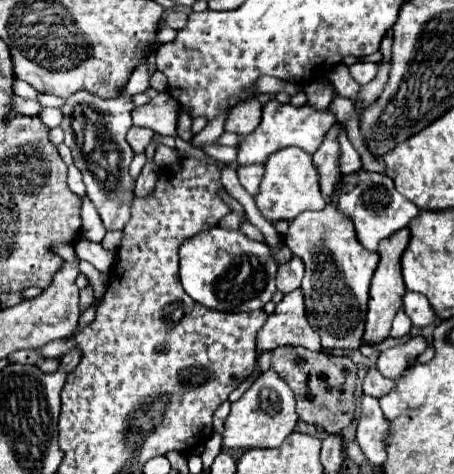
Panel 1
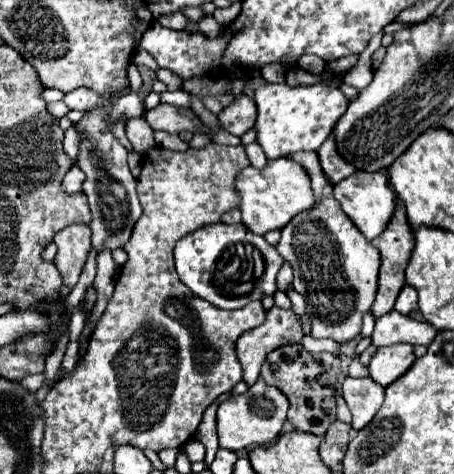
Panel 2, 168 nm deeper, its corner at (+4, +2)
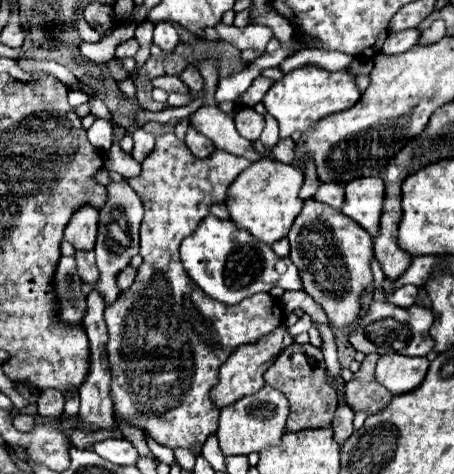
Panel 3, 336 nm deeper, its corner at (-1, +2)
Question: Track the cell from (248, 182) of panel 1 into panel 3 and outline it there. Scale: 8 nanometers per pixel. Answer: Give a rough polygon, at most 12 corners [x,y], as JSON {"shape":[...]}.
{"shape":[[266,114],[266,128],[260,140],[268,156],[278,142],[278,124]]}

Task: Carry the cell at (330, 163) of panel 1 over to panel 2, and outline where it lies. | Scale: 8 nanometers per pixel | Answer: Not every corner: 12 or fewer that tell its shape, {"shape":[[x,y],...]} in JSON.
{"shape":[[315,152],[315,204],[277,250],[305,296],[311,336],[361,332],[379,250],[339,212]]}

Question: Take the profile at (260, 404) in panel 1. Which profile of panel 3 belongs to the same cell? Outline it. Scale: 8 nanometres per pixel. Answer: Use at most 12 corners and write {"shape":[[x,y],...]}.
{"shape":[[272,386],[220,410],[224,456],[260,452],[284,434],[288,398]]}

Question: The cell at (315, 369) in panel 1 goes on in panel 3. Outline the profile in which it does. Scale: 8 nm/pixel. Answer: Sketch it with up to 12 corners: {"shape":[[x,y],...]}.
{"shape":[[290,344],[266,384],[290,402],[288,432],[326,428],[338,408],[322,352]]}

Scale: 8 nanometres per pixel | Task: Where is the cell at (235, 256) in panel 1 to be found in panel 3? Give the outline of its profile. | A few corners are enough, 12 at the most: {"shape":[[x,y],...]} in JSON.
{"shape":[[232,220],[182,240],[188,276],[226,306],[300,290],[290,258]]}

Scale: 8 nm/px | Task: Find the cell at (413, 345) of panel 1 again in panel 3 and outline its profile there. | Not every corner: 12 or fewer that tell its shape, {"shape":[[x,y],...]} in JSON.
{"shape":[[384,354],[376,380],[392,394],[414,390],[430,362]]}

